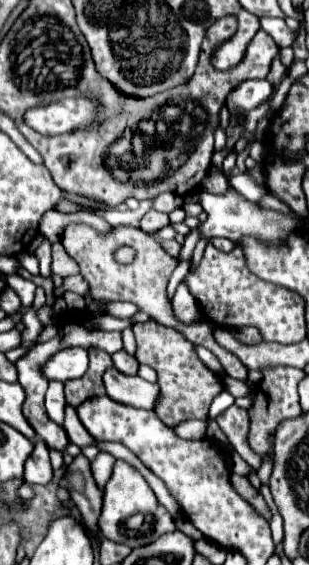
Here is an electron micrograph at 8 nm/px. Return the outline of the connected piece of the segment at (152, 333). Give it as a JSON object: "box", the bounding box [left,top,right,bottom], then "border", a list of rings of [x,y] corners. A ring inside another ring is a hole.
{"box":[132,320,222,426],"border":[[[154,320],[144,322],[144,324],[134,324],[132,330],[136,336],[136,344],[138,344],[136,360],[140,364],[148,364],[150,368],[154,368],[160,376],[158,384],[162,390],[162,398],[156,406],[158,418],[166,426],[176,426],[178,422],[188,420],[188,418],[206,420],[208,408],[214,396],[222,392],[222,380],[218,374],[214,374],[202,364],[202,360],[198,358],[194,350],[194,344],[188,342],[178,330],[166,328]]]}

